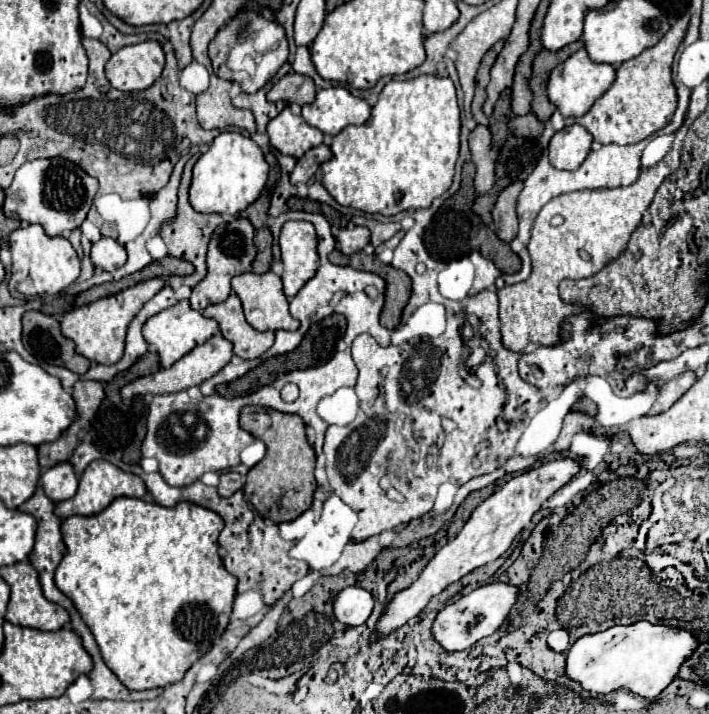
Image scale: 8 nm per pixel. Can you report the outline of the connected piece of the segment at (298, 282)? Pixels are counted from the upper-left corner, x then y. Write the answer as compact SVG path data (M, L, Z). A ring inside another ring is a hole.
M287 222L279 236L283 262L283 290L293 298L317 274L317 234L311 222Z

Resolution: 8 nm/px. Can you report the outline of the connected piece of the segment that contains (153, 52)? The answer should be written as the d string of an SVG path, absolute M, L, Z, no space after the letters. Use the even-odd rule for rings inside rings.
M153 40L125 46L115 52L107 66L105 74L113 88L123 92L147 90L161 76L165 66L165 54L161 46Z

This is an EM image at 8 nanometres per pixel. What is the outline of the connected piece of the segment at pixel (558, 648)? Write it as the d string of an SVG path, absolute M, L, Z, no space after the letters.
M559 628L557 630L557 638L551 638L549 646L555 650L555 652L565 652L569 648L569 632L565 628Z

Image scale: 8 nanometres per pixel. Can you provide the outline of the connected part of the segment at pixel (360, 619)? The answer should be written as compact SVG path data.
M349 586L341 590L333 600L337 620L347 626L365 624L373 612L373 604L375 604L373 594L359 586Z

